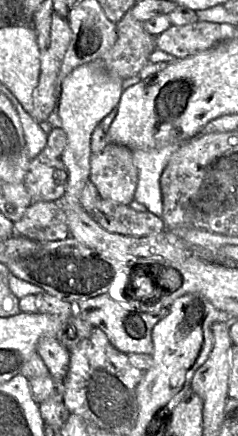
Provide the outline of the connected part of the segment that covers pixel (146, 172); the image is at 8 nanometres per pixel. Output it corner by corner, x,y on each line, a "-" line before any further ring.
168,144
162,148
133,151
133,162
138,169
139,181
134,195
134,201
143,204
148,212
158,217
163,213
163,199
161,191
161,177
178,144

